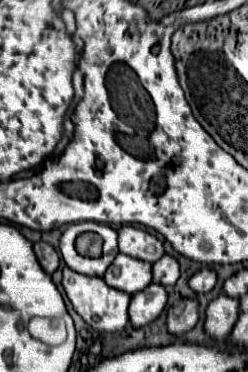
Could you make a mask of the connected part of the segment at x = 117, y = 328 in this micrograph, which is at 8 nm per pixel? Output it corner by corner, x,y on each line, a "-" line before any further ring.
63,268
63,290
67,294
67,298
71,300
75,312
97,332
121,332
127,322
129,322
129,316
127,316
127,308
129,308
129,294
125,292
117,292
115,288
109,288
105,284
103,278
97,278
97,276
77,276
77,272
69,270
69,268

